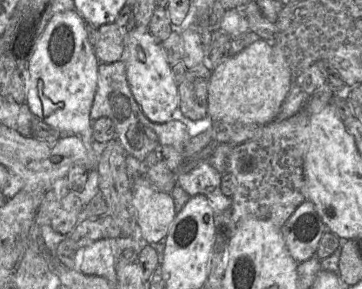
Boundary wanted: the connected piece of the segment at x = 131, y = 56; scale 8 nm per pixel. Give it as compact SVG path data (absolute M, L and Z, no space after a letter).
M136 27L125 36L122 61L126 66L126 78L131 93L147 119L160 124L180 118L178 85L172 68L166 61L160 43L151 35L148 28Z

